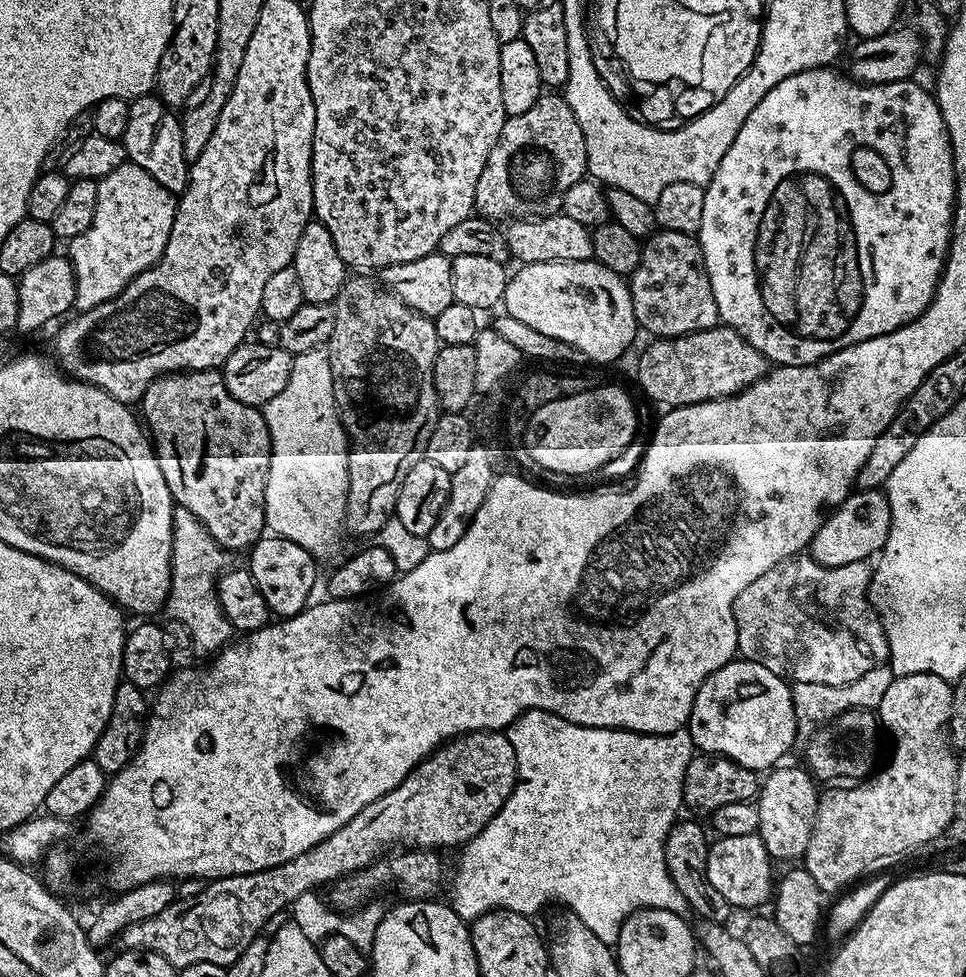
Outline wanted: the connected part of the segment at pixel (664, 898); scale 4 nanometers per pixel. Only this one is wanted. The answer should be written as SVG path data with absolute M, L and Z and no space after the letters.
M537 708L523 712L517 720L506 729L506 735L510 746L514 746L514 758L516 759L516 775L518 777L510 798L498 810L490 822L467 844L459 849L460 857L456 860L456 873L451 873L452 900L450 907L455 910L465 922L477 920L482 914L493 912L501 908L517 912L523 916L535 917L536 911L547 900L561 900L573 914L586 924L587 929L600 938L602 942L614 946L618 942L618 934L626 922L628 916L632 916L640 908L657 908L658 910L670 910L682 917L689 915L690 909L686 898L674 886L674 882L668 873L666 866L666 838L670 830L675 826L681 815L680 803L685 803L684 779L686 770L690 766L694 755L692 736L687 727L680 728L676 732L661 732L649 734L646 732L627 732L624 728L591 728L570 722L558 714L543 712Z

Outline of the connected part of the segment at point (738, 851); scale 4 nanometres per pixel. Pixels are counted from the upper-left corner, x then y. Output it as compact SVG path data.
M741 834L734 838L726 838L721 836L711 841L708 849L708 861L706 862L706 874L710 878L710 883L714 886L714 890L718 890L718 894L722 894L722 898L726 898L726 902L730 902L733 909L740 908L756 908L752 910L760 910L764 903L771 901L774 896L774 876L772 880L772 867L774 861L772 855L766 850L766 842L762 842L762 838L758 834Z

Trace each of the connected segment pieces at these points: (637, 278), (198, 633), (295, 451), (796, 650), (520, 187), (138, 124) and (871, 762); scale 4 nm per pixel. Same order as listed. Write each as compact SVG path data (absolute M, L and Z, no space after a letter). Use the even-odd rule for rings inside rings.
M657 230L643 241L640 250L640 261L630 277L632 305L636 323L656 338L685 336L691 332L701 332L715 328L721 323L718 306L714 302L714 290L710 290L710 278L706 274L704 255L700 241L695 235L687 236L681 232Z
M183 510L172 513L172 585L168 591L166 612L169 612L192 639L198 655L215 654L233 639L234 629L220 608L216 596L217 580L229 567L229 553L210 538L206 526Z
M323 347L311 348L293 355L290 378L286 386L262 408L272 439L272 457L264 495L264 522L267 531L290 542L298 542L302 550L324 562L339 548L339 532L345 527L344 511L348 505L348 434L340 424L334 402L334 382L330 374L330 358Z
M797 554L785 560L771 573L768 589L756 613L743 621L738 638L739 655L758 662L758 666L766 666L770 674L778 674L792 684L810 682L842 687L877 665L883 665L888 660L888 629L868 597L872 588L872 572L868 567L863 563L827 568L808 554Z
M541 94L530 110L505 119L502 134L482 166L482 178L478 178L475 211L493 222L557 215L563 209L566 190L585 179L587 170L586 138L574 110L563 95Z
M155 94L136 97L128 109L130 114L126 117L126 130L122 137L125 157L142 166L142 170L146 170L146 174L150 174L150 178L166 191L173 194L183 192L188 185L190 161L182 154L180 116Z
M850 709L849 712L834 717L807 737L808 771L820 782L859 782L873 775L877 767L876 732L878 733L878 716L875 711Z

